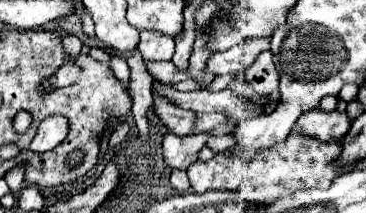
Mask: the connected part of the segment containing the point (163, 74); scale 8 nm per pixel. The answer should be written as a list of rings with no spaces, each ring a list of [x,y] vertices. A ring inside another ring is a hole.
[[[143,61],[145,69],[149,71],[149,75],[161,83],[179,83],[179,81],[185,81],[191,77],[191,73],[185,69],[185,71],[177,71],[175,65],[171,61]]]

